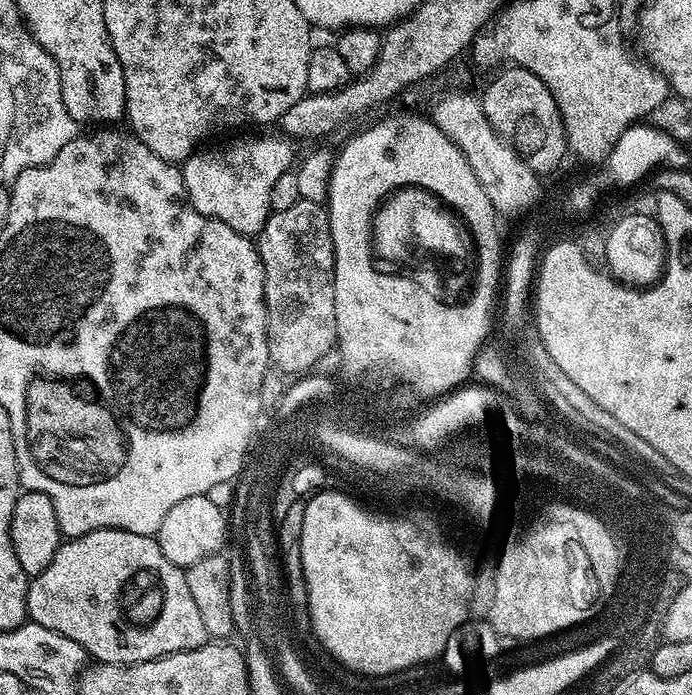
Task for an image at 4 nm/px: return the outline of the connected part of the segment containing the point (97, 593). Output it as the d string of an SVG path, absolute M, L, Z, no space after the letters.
M113 528L94 530L85 536L73 536L61 543L50 566L46 566L46 570L42 570L42 574L31 577L28 585L27 619L33 624L46 626L46 630L54 630L58 634L70 638L70 642L78 642L78 646L82 646L93 661L101 664L137 664L147 660L156 660L159 656L169 656L175 652L194 650L200 648L209 639L209 634L202 626L202 618L198 615L198 606L194 606L194 598L190 595L190 586L186 586L184 573L185 569L174 566L174 562L170 562L166 558L166 554L162 554L162 550L153 537L130 534L126 530L114 530Z

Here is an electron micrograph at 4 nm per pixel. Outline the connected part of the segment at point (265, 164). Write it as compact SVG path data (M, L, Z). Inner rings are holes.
M283 135L252 136L245 144L233 148L197 150L190 157L192 173L184 177L188 201L198 214L226 222L242 235L255 237L266 226L272 212L272 195L278 178L293 167L291 139Z

